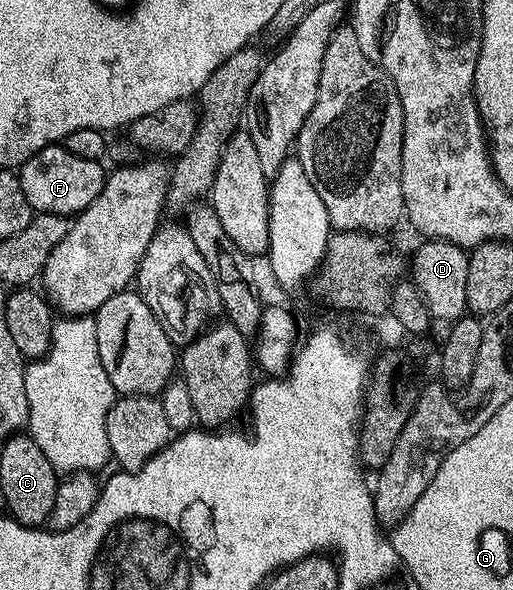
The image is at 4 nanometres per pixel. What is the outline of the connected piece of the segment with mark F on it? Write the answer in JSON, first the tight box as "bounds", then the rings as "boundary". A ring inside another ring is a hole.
{"bounds":[19,145,106,217],"boundary":[[[53,145],[34,153],[24,166],[19,168],[22,193],[26,193],[26,201],[33,212],[46,215],[62,215],[75,217],[92,204],[94,197],[102,193],[106,182],[106,171],[94,159],[74,157],[63,145]]]}

